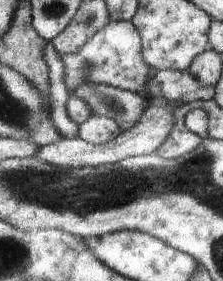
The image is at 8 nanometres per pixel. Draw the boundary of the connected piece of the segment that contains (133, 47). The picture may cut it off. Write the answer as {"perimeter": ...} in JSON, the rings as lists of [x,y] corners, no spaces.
{"perimeter":[[[112,21],[104,30],[97,32],[78,54],[61,55],[65,68],[65,86],[69,92],[73,92],[92,81],[145,97],[156,67],[145,61],[143,50],[141,34],[131,21]]]}

